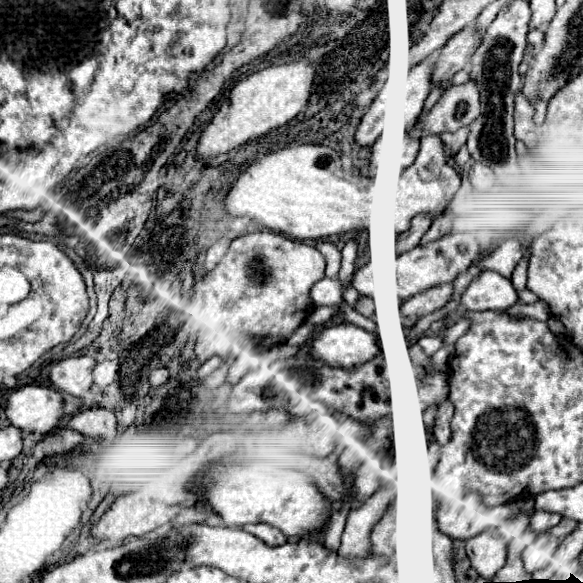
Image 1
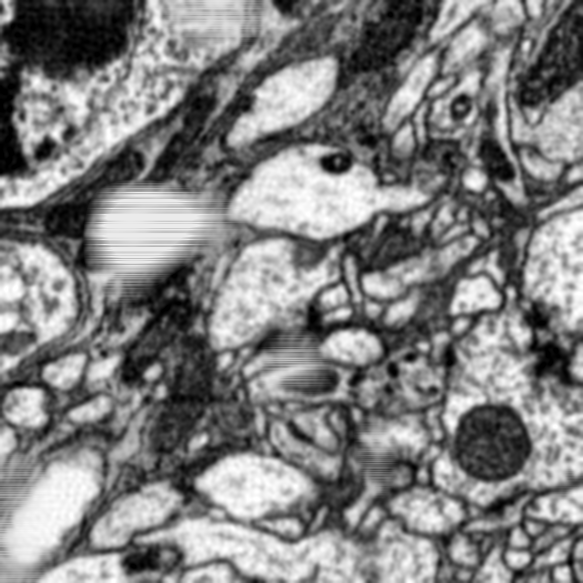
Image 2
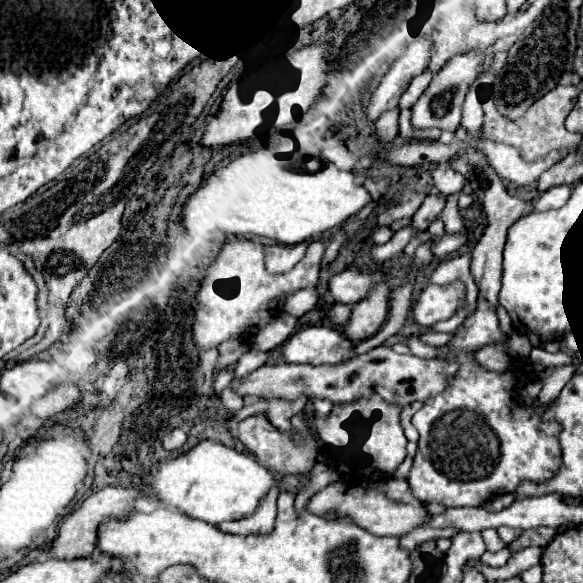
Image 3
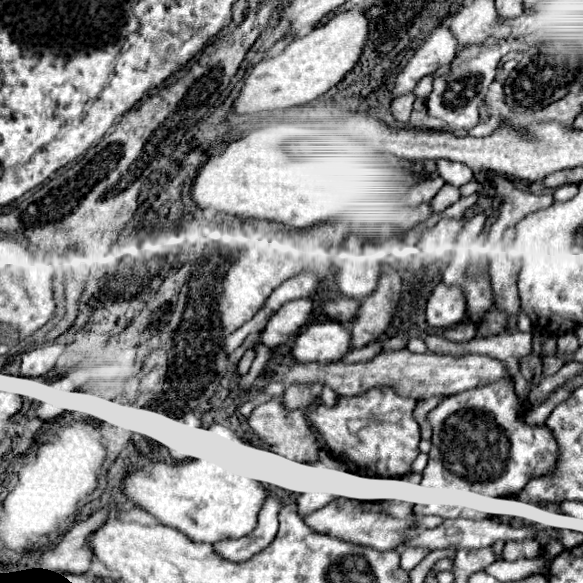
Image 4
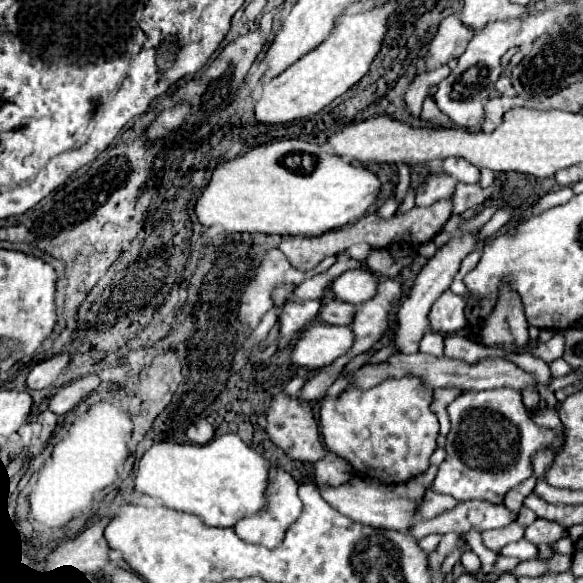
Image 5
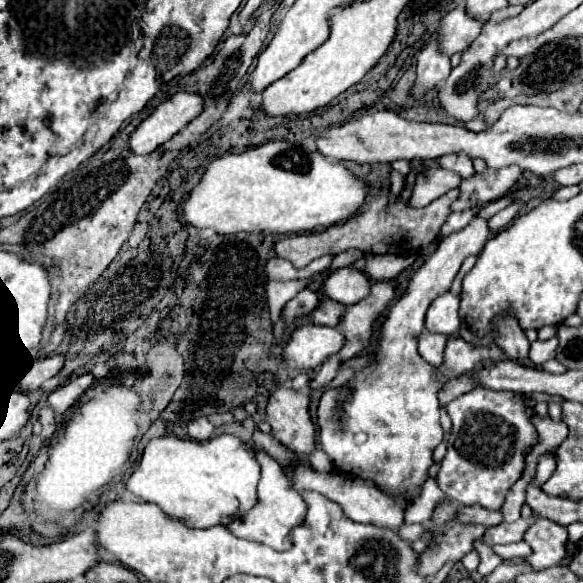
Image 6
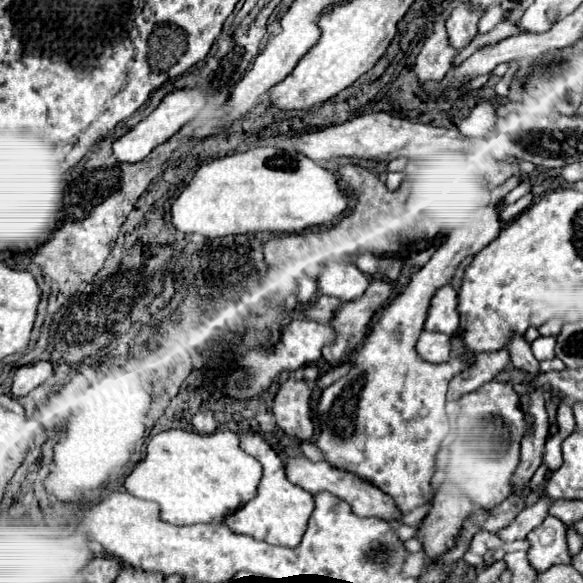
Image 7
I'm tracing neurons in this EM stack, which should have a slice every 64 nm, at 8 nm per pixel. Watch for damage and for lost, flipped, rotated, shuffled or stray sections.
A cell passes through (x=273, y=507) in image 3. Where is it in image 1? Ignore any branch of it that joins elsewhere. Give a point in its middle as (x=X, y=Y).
(x=266, y=533)

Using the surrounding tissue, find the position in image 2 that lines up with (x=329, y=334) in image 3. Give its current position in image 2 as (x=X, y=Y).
(x=354, y=332)

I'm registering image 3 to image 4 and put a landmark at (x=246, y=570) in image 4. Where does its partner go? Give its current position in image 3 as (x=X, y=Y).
(x=244, y=551)

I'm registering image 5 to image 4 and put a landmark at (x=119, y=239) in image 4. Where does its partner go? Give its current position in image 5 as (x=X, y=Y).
(x=135, y=247)

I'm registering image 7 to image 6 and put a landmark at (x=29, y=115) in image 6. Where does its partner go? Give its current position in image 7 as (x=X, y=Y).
(x=25, y=118)

